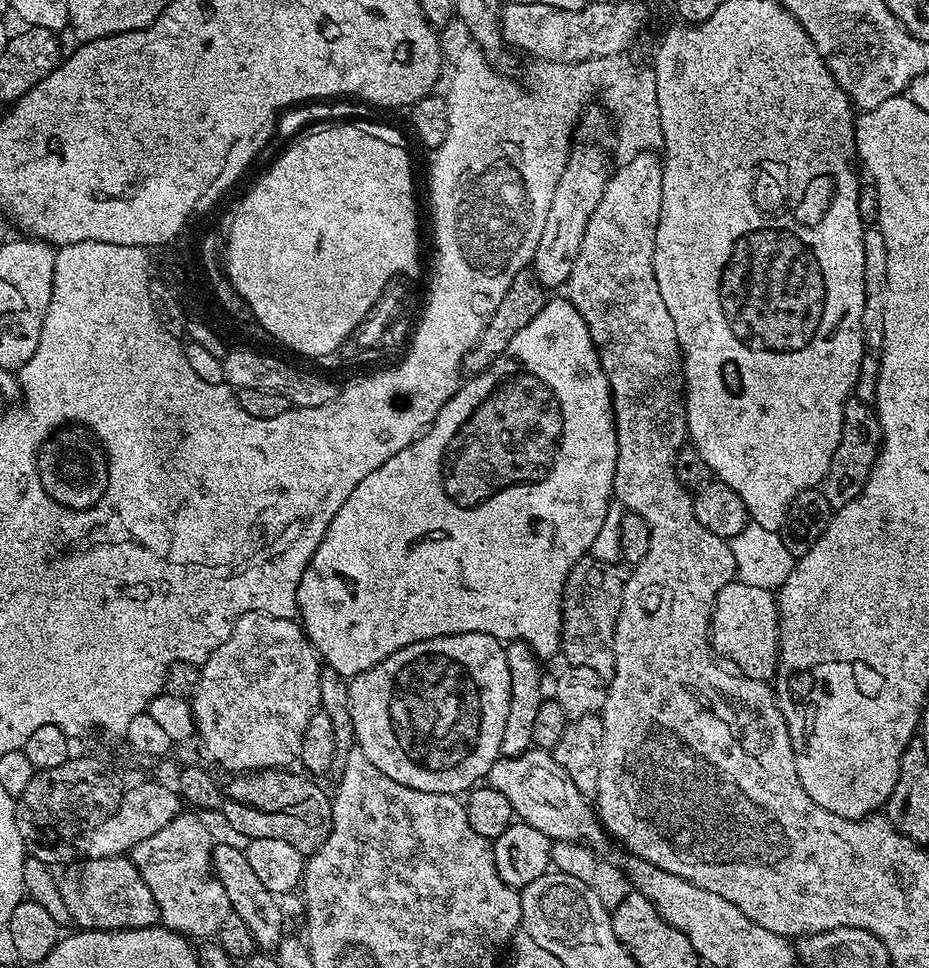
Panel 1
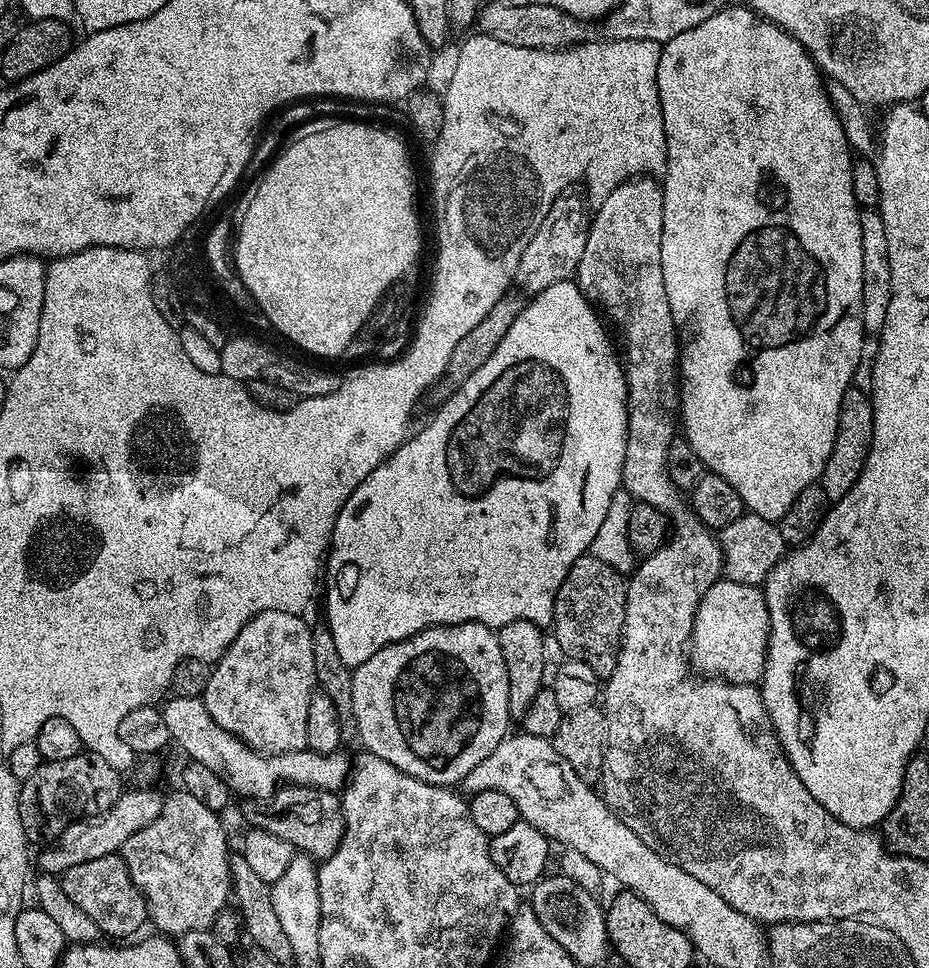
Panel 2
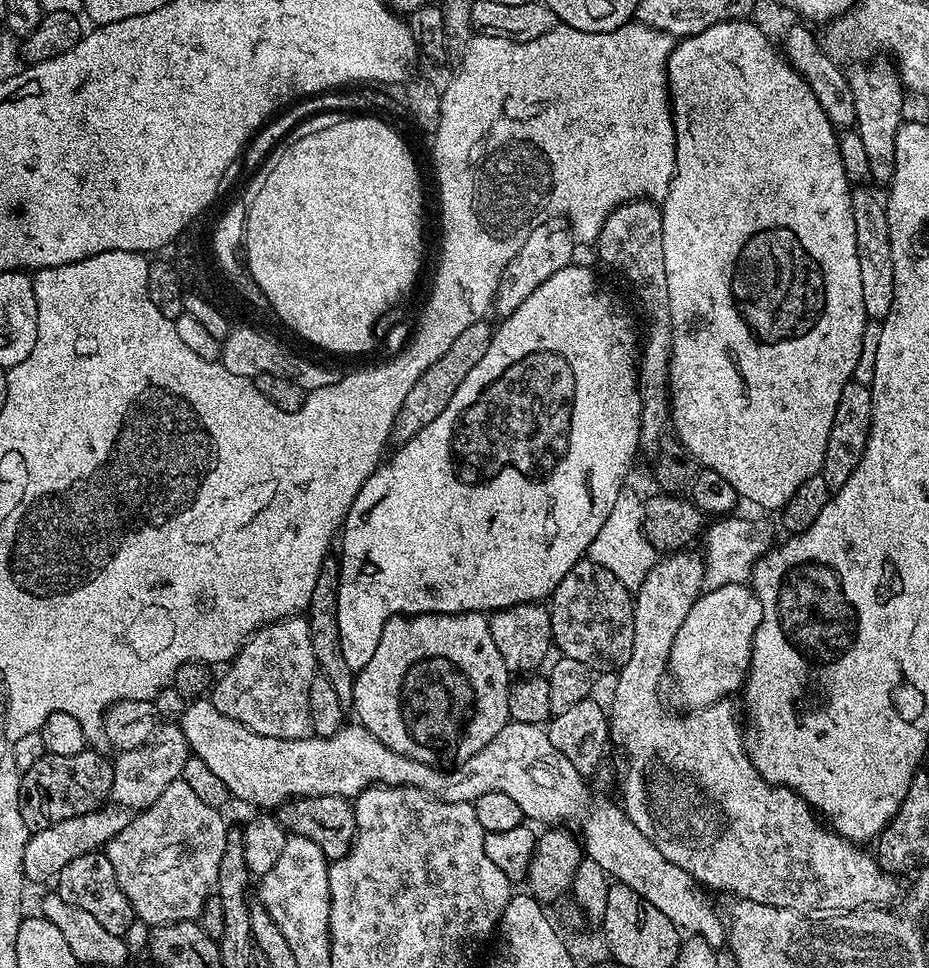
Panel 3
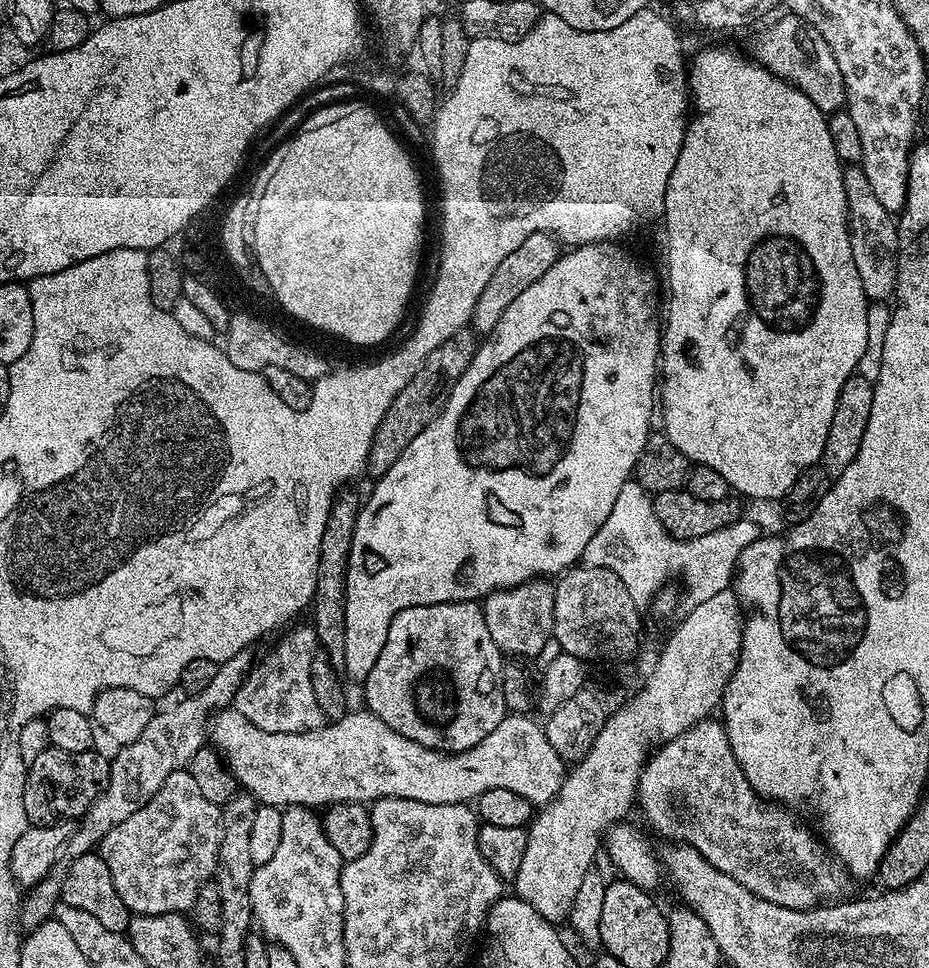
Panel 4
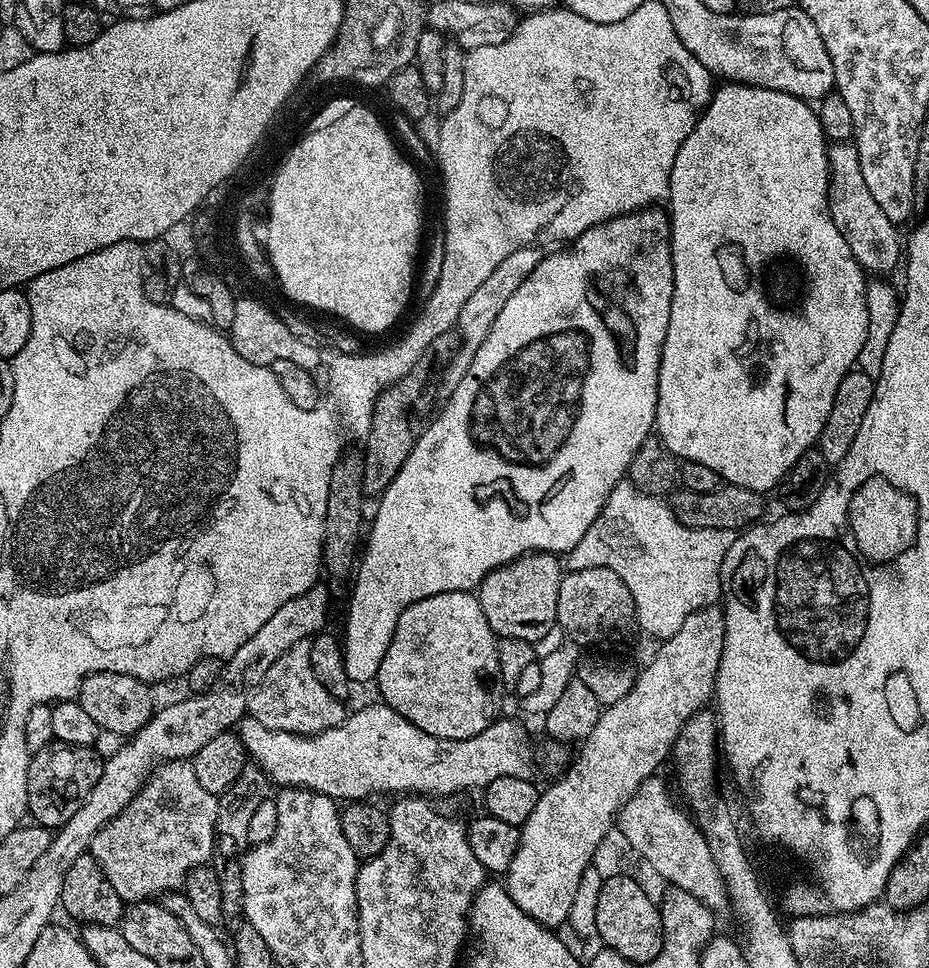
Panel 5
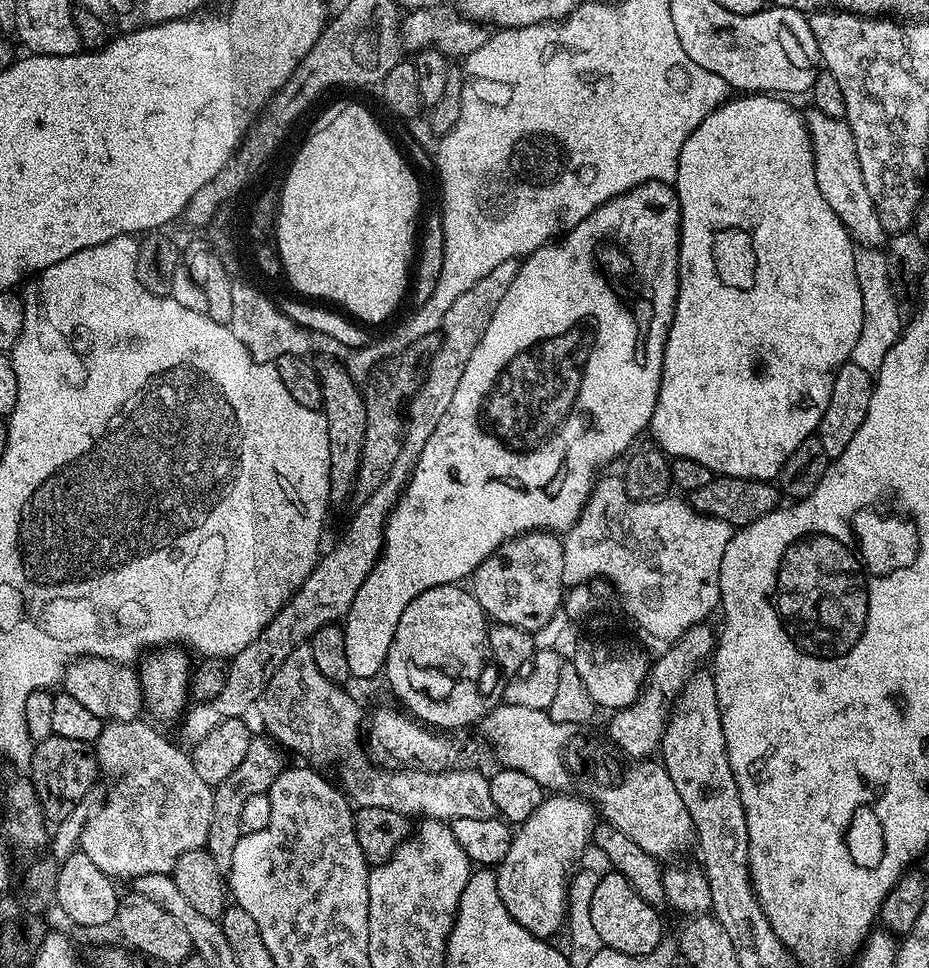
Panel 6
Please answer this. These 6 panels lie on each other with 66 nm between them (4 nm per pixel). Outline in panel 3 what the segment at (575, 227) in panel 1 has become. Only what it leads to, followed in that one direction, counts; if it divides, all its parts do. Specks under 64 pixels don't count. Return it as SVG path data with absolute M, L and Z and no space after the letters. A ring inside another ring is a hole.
M549 218L530 230L530 238L522 242L522 250L518 250L518 254L514 254L514 258L510 258L510 263L502 270L502 278L498 282L491 307L493 313L497 312L497 317L514 314L514 310L518 310L518 306L522 306L522 302L526 302L526 298L530 298L530 294L534 294L534 290L538 290L538 286L542 286L542 282L550 278L550 274L558 274L558 270L573 263L572 236L567 227L569 228L567 223Z

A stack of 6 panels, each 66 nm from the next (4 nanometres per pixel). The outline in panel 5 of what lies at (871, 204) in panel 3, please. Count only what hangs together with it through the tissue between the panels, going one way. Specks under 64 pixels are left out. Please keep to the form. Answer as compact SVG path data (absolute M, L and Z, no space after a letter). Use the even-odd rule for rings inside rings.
M836 142L828 149L828 205L834 226L842 230L842 238L846 238L850 254L854 254L865 273L888 274L884 272L894 271L896 263L898 268L902 260L902 236L900 240L896 233L899 232L897 225L886 218L885 212L878 207L878 201L870 195L855 143Z

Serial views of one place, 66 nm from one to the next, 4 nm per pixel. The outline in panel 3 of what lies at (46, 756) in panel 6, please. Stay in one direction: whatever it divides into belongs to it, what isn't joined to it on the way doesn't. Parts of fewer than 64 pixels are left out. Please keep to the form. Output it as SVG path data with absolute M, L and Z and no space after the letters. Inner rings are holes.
M85 750L69 756L45 755L20 777L22 822L32 832L41 832L66 818L97 811L111 797L113 761L100 752ZM103 800L105 800L103 802ZM101 803L101 804L100 804Z

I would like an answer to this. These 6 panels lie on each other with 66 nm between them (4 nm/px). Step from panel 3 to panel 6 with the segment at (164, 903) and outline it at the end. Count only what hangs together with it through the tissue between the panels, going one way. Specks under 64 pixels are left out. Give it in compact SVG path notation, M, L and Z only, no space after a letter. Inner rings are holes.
M143 719L135 720L114 720L105 723L104 729L100 732L100 737L95 740L94 747L96 750L96 760L100 764L100 771L106 777L116 776L116 781L112 784L112 789L108 792L108 797L104 800L104 805L100 809L93 811L89 815L86 826L82 826L82 834L78 845L79 851L86 854L86 858L90 858L94 862L94 866L98 866L98 870L102 870L106 875L113 878L121 878L120 876L129 876L135 878L142 874L169 874L174 865L178 862L178 858L182 858L182 854L186 854L190 850L198 850L205 847L210 834L210 818L214 815L214 788L213 785L207 784L198 770L194 770L194 762L191 755L187 751L184 752L176 744L171 744L162 733L156 728L151 728L148 724L143 724Z

